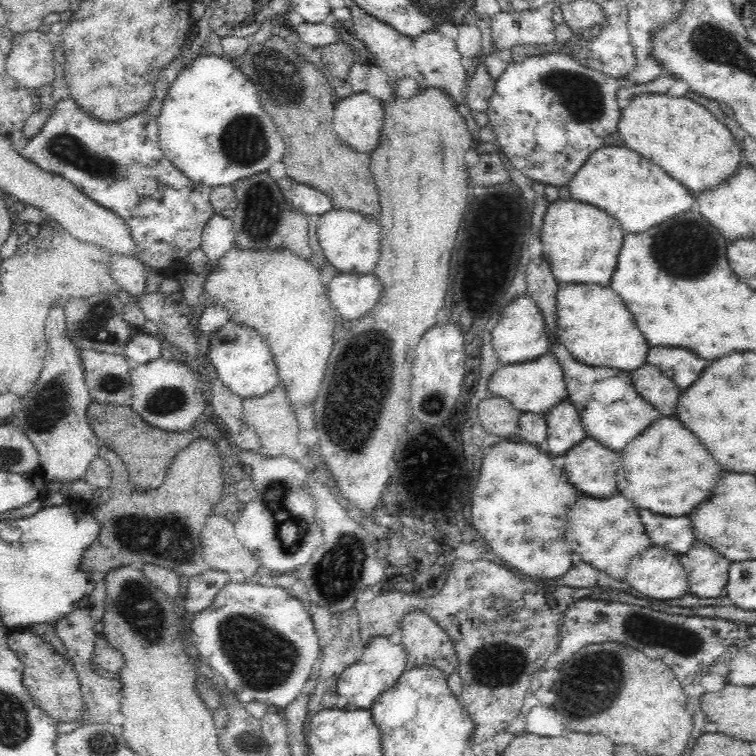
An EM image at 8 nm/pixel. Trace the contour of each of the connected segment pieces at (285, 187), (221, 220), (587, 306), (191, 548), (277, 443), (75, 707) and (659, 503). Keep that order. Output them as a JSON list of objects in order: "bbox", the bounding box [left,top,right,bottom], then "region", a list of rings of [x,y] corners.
[{"bbox":[278,177,333,216],"region":[[[290,177],[278,180],[284,198],[296,210],[308,216],[312,214],[323,215],[333,209],[331,197],[321,189],[309,185],[296,184]]]},{"bbox":[199,213,235,266],"region":[[[215,213],[205,224],[199,246],[208,257],[207,265],[214,266],[218,258],[232,248],[232,244],[235,244],[235,232],[231,219]]]},{"bbox":[557,284,648,373],"region":[[[563,284],[557,290],[558,340],[577,361],[629,373],[646,363],[648,344],[634,324],[632,314],[612,287],[599,284]]]},{"bbox":[78,438,226,577],"region":[[[198,438],[180,450],[169,465],[167,474],[158,488],[139,490],[129,485],[125,473],[125,465],[121,458],[110,449],[101,446],[99,456],[109,464],[112,470],[111,499],[106,503],[98,503],[92,514],[101,527],[99,536],[84,550],[78,569],[88,574],[91,572],[108,572],[116,566],[130,565],[139,560],[144,564],[158,565],[173,570],[179,576],[193,577],[205,573],[209,568],[203,559],[201,532],[206,526],[206,520],[212,516],[214,504],[223,495],[226,479],[223,478],[223,462],[216,455],[215,442],[209,438]]]},{"bbox":[243,385,308,462],"region":[[[284,385],[276,386],[272,393],[262,396],[262,398],[250,398],[243,402],[243,415],[246,424],[251,427],[258,439],[260,446],[257,452],[260,457],[277,458],[278,456],[290,458],[297,462],[307,454],[308,450],[298,438],[298,421],[295,415],[295,408],[288,400]]]},{"bbox":[7,628,82,723],"region":[[[16,628],[7,636],[9,647],[16,652],[23,662],[24,670],[20,684],[32,697],[33,703],[39,705],[44,712],[56,719],[58,723],[74,723],[82,716],[82,693],[79,678],[72,663],[66,661],[55,652],[49,643],[35,636],[27,628]]]},{"bbox":[617,418,722,516],"region":[[[660,418],[622,452],[617,472],[618,490],[634,506],[664,516],[684,516],[706,500],[722,476],[722,468],[704,450],[700,440],[674,418]]]}]

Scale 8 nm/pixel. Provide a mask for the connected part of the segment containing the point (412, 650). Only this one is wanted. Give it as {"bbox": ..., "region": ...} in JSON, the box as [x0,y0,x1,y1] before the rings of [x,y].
{"bbox":[401,611,457,678],"region":[[[414,611],[407,614],[401,625],[401,645],[407,654],[406,669],[432,665],[446,678],[457,672],[456,649],[434,620]]]}

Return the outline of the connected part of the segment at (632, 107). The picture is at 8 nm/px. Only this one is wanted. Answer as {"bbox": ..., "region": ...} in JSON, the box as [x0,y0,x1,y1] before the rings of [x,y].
{"bbox":[617,93,744,195],"region":[[[644,93],[622,109],[617,141],[660,166],[692,195],[710,191],[744,164],[739,145],[724,123],[688,97]]]}

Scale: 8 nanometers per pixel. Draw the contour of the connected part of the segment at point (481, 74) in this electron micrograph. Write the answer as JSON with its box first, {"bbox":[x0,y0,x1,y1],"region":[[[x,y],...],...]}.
{"bbox":[465,61,495,112],"region":[[[484,61],[480,62],[470,77],[465,92],[465,103],[473,112],[487,112],[492,95],[495,93],[495,82]]]}

